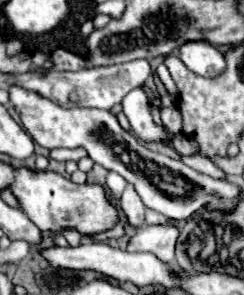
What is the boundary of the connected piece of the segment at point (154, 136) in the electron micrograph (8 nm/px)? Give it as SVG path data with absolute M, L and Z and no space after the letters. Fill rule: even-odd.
M138 87L130 91L124 101L124 115L130 121L132 133L142 141L142 143L154 143L154 145L168 145L170 137L166 135L166 129L162 125L156 125L152 121L152 115L148 111L148 97L146 93Z

